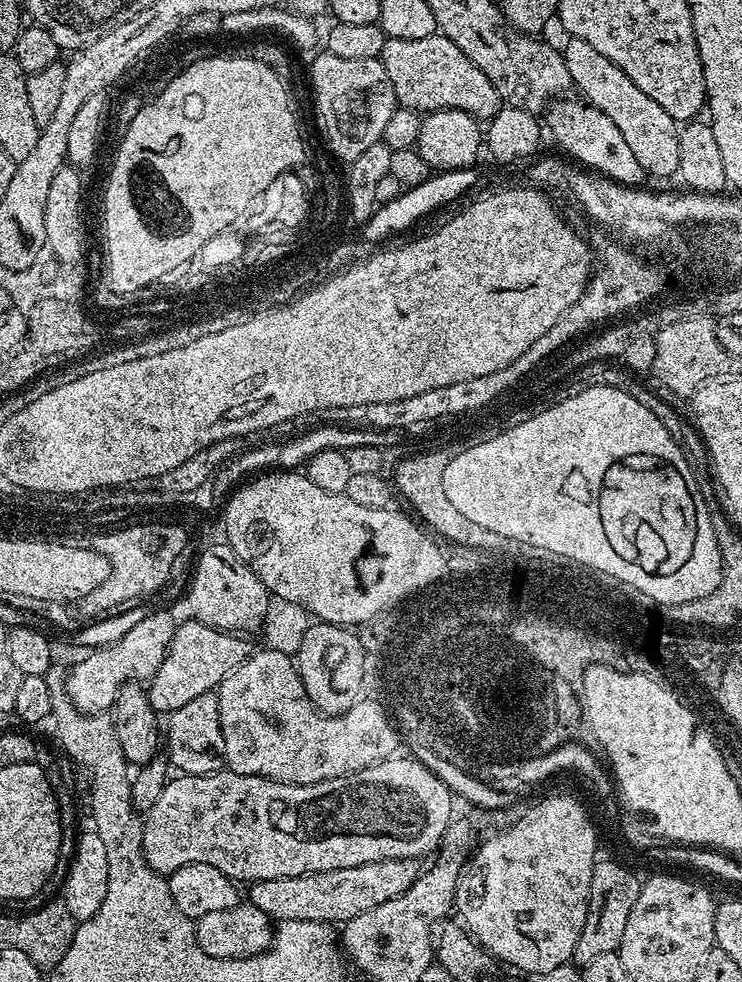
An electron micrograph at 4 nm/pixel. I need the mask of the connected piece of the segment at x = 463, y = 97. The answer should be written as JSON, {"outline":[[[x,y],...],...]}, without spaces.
{"outline":[[[443,34],[393,36],[385,39],[379,58],[386,66],[386,74],[390,74],[390,86],[394,86],[397,101],[405,108],[414,108],[424,114],[435,112],[437,108],[465,108],[477,118],[491,118],[496,113],[498,97],[490,78]]]}

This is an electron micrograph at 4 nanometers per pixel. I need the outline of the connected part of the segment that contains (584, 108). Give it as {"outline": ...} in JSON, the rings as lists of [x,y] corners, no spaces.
{"outline":[[[562,98],[553,99],[547,105],[549,108],[546,128],[547,131],[548,128],[552,131],[553,138],[573,157],[568,156],[573,161],[604,173],[604,175],[621,182],[623,185],[639,185],[641,183],[639,180],[645,179],[646,173],[638,162],[638,158],[634,158],[634,153],[630,150],[626,138],[622,138],[622,130],[618,130],[618,126],[614,126],[614,122],[610,122],[610,118],[606,118],[606,114],[602,114],[602,110],[598,110],[587,100],[583,98],[575,98],[576,100],[560,99]]]}

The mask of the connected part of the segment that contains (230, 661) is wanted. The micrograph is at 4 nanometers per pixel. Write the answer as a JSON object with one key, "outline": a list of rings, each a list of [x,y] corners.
{"outline":[[[199,618],[191,619],[185,624],[177,623],[170,646],[150,677],[150,694],[157,713],[170,714],[178,706],[190,702],[190,698],[213,691],[220,679],[249,655],[250,648],[236,637],[239,635],[205,624]]]}

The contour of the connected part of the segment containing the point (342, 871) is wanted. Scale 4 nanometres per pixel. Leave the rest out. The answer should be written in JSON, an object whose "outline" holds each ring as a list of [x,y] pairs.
{"outline":[[[388,856],[385,860],[364,860],[361,864],[352,863],[340,862],[335,866],[321,866],[285,876],[257,879],[257,884],[252,888],[251,901],[280,918],[347,918],[374,906],[379,900],[404,892],[418,875],[418,868],[407,864],[400,856]]]}

